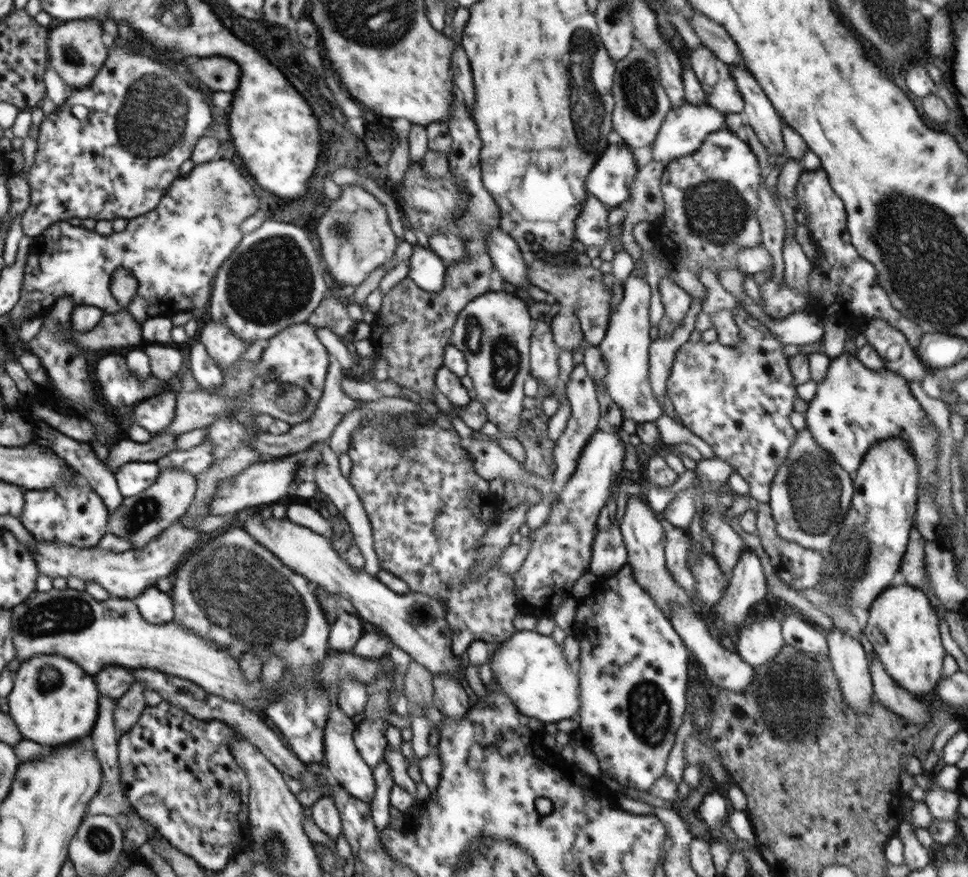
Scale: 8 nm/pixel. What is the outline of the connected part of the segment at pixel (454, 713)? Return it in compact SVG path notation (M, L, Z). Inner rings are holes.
M447 674L434 675L432 705L452 720L462 720L471 707L468 694L460 683Z

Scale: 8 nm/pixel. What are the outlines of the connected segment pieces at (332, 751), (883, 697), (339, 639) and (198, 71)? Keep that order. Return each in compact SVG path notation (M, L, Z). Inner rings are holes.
M334 706L327 718L325 728L325 758L328 762L327 770L331 781L336 781L344 787L354 798L365 801L369 806L374 801L377 791L373 768L370 768L361 757L353 741L353 732L356 728L350 716L346 716L339 708Z
M874 651L874 663L869 671L873 680L874 697L890 712L897 714L904 720L911 720L918 726L925 726L931 722L928 708L905 688L900 688L884 670L881 660Z
M355 611L353 614L344 612L331 624L329 634L330 648L338 650L338 652L350 651L363 635L363 631L367 626L367 622Z
M225 56L200 59L187 67L200 84L214 92L232 92L238 86L238 68Z

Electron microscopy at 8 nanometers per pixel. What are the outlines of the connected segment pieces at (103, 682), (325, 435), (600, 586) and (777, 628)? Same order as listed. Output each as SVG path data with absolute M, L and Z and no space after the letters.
M117 664L105 666L101 672L95 674L95 677L100 694L116 700L126 694L135 683L133 669L127 666L118 666Z
M340 378L340 386L338 388L330 388L328 384L325 384L322 397L318 401L317 408L310 418L307 418L300 424L291 425L287 433L281 434L273 430L268 433L256 435L255 439L251 442L251 448L255 449L262 461L280 459L293 454L301 455L313 442L329 440L332 432L334 432L334 428L340 424L342 418L356 407L363 407L363 402L352 400L352 398L348 398L342 392L342 378Z
M627 562L616 574L611 577L599 579L593 585L593 591L582 598L577 598L578 608L576 608L575 625L573 635L578 639L580 647L577 664L579 667L579 699L581 707L578 711L579 728L573 733L573 740L579 746L590 750L596 756L600 770L612 780L617 780L622 787L635 787L638 790L646 790L664 776L671 753L674 746L678 729L682 724L685 710L687 710L688 700L686 700L686 690L688 688L688 664L690 664L690 650L683 643L680 635L674 630L672 623L664 613L656 607L654 599L636 582L632 567Z
M775 617L743 625L736 635L734 652L753 668L768 664L785 645L781 623Z

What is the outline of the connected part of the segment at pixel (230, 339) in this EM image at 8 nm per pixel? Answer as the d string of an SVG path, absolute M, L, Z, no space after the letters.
M212 321L201 328L198 337L214 363L222 369L238 362L241 355L250 348L250 343L240 341L226 325Z

